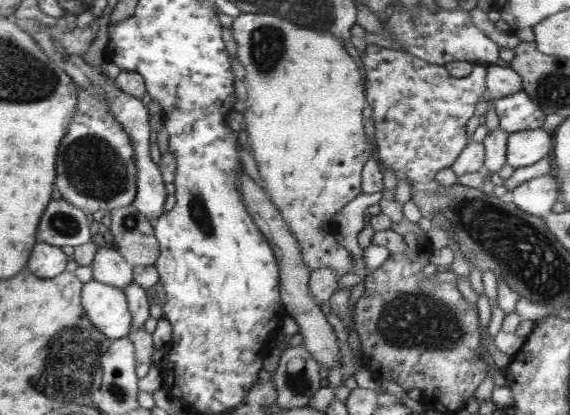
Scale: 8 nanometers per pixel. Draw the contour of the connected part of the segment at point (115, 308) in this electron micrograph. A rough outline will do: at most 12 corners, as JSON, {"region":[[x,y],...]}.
{"region":[[96,280],[81,303],[96,330],[112,342],[130,334],[121,288]]}

